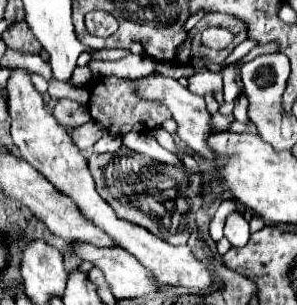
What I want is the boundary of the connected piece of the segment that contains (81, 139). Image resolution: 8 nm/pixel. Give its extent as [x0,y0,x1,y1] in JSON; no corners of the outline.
[71,119,103,155]

